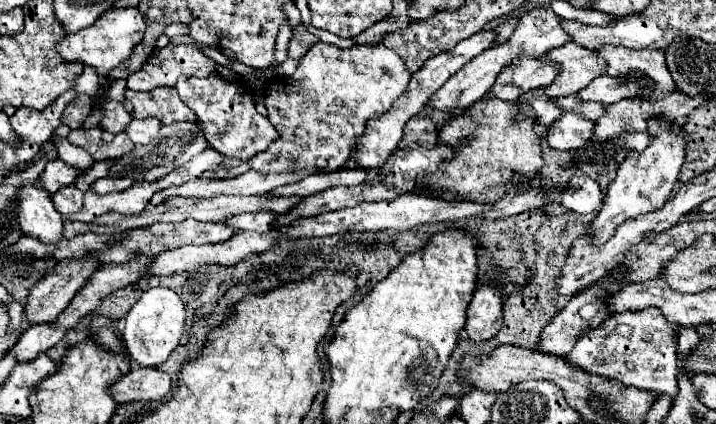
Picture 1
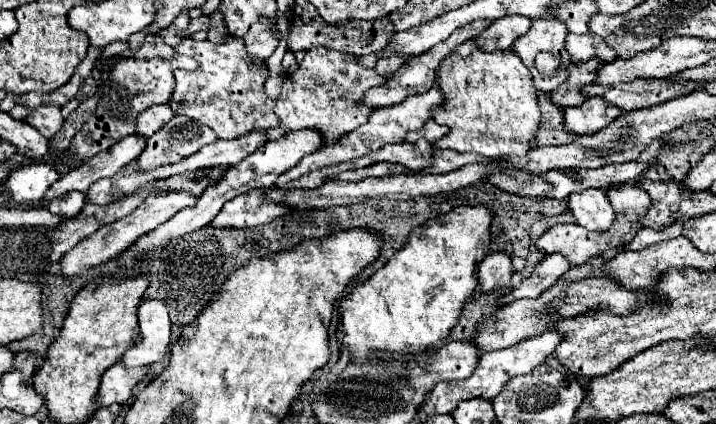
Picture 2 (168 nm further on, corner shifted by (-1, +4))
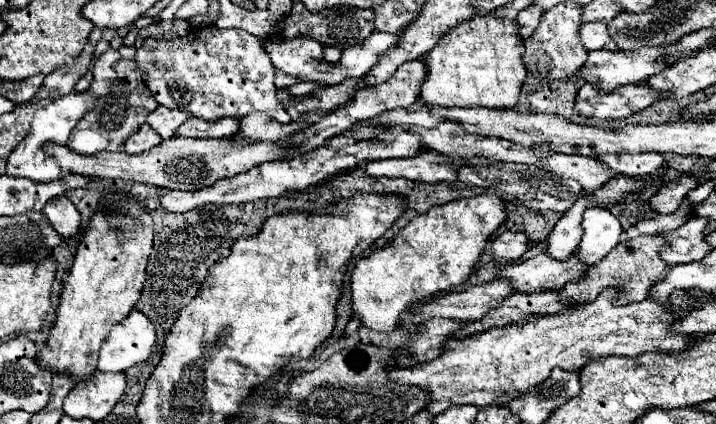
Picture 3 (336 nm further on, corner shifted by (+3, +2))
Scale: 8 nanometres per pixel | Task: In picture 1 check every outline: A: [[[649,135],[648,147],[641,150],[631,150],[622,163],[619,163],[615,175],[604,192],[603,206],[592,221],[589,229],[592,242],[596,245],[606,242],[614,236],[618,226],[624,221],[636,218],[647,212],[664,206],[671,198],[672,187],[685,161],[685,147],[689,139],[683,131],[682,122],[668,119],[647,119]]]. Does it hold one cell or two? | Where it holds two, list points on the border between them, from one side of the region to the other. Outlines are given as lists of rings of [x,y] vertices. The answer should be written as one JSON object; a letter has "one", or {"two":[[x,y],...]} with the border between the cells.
{"A":"one"}

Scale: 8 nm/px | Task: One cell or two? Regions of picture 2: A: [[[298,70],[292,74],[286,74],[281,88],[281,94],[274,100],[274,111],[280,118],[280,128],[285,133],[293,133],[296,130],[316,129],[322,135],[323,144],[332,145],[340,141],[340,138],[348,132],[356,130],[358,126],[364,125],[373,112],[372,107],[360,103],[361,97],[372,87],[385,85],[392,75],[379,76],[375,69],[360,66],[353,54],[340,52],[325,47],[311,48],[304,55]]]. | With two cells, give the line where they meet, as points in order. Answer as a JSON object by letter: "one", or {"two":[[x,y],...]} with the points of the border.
{"A":"one"}

